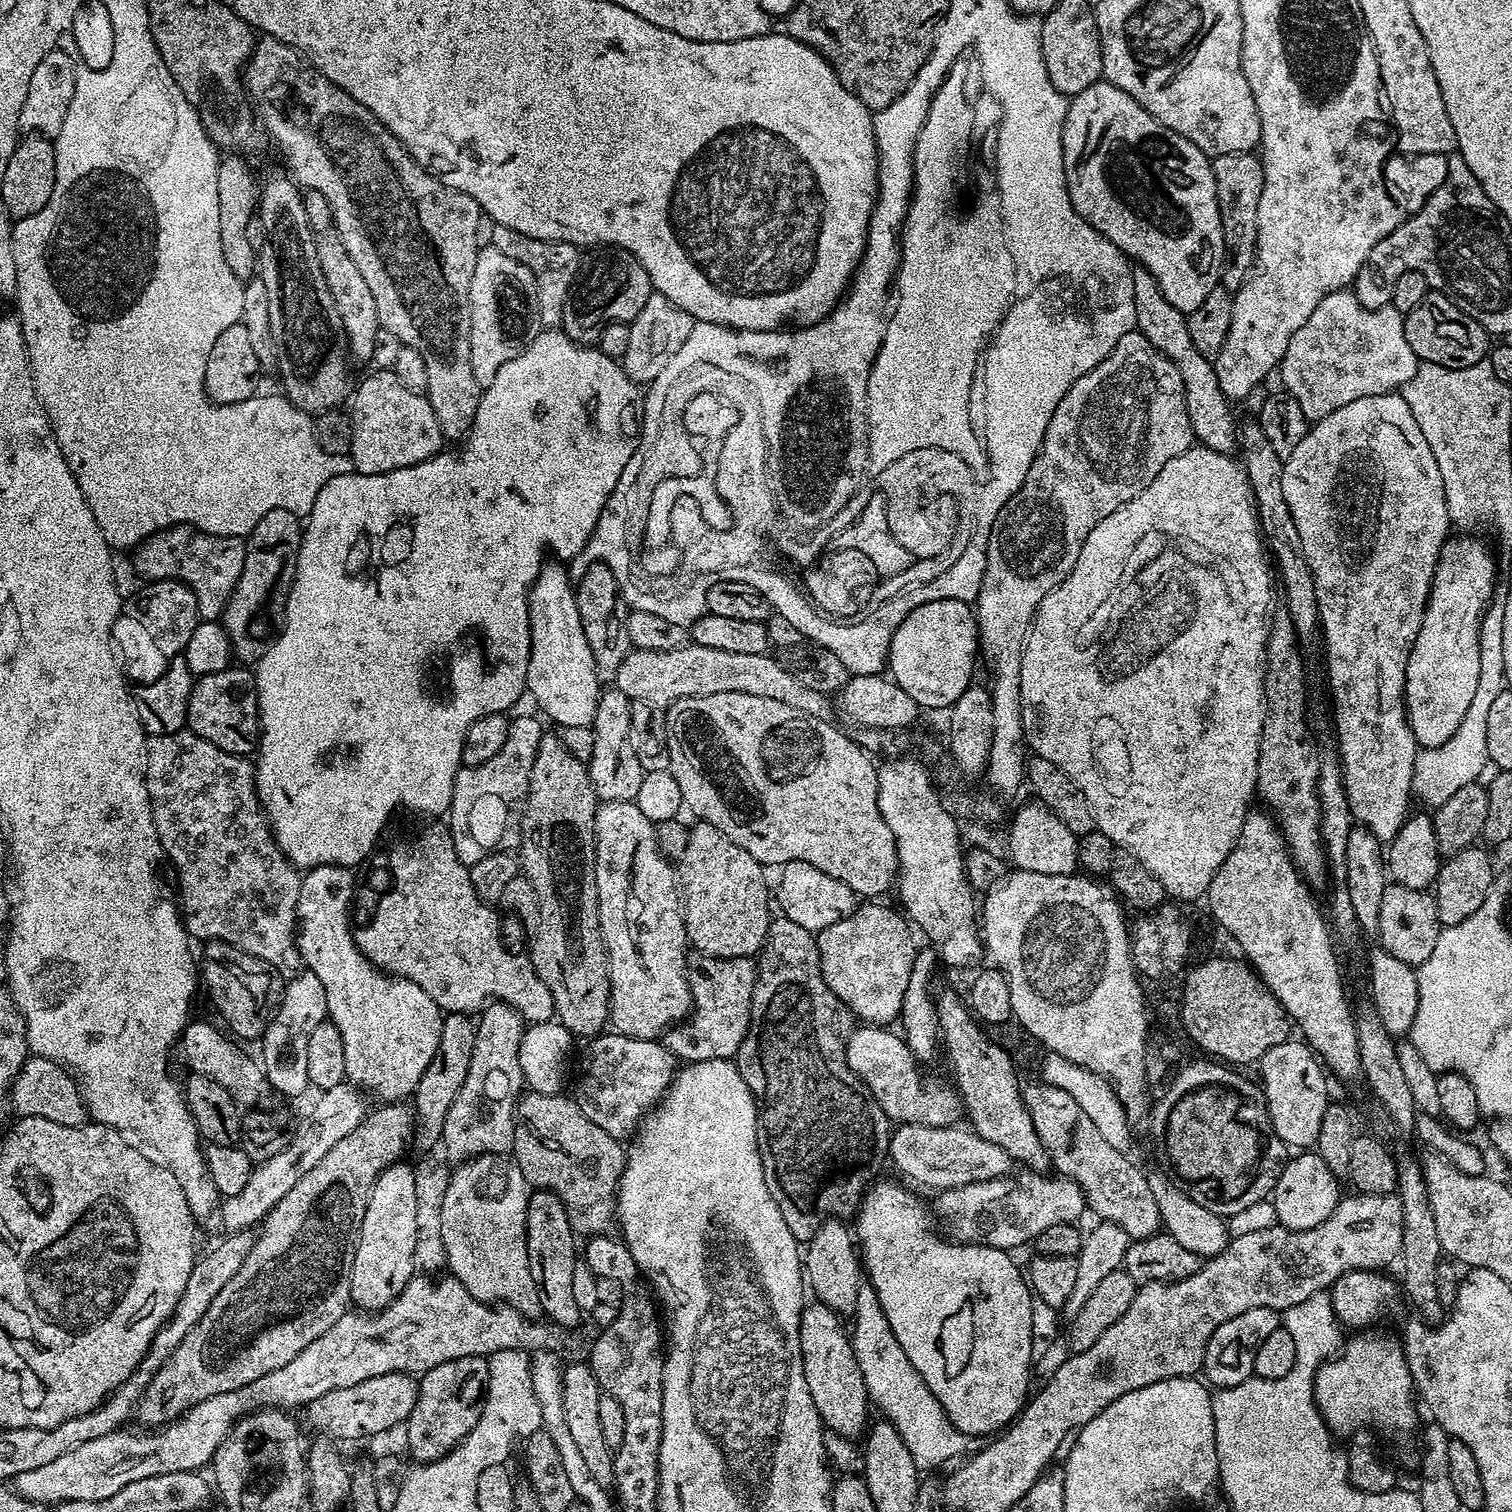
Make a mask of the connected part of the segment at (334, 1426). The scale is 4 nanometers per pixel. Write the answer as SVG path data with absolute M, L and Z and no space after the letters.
M391 1372L378 1378L366 1378L366 1382L357 1382L354 1386L342 1386L342 1390L330 1390L330 1394L322 1394L314 1403L307 1405L308 1420L321 1433L327 1434L337 1442L344 1440L360 1440L363 1436L376 1436L379 1432L388 1432L405 1423L414 1410L414 1404L420 1393L420 1385L415 1375L407 1372Z

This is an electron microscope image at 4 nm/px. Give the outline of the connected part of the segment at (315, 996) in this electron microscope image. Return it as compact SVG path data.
M301 971L291 977L287 984L288 989L284 992L284 1001L281 1002L276 1017L273 1020L271 1017L270 1023L264 1029L262 1063L267 1071L273 1093L300 1096L310 1088L306 1074L306 1046L310 1043L310 1034L314 1031L314 1026L318 1026L326 1019L328 1007L326 990L322 990L322 982L318 982L318 978L312 972Z

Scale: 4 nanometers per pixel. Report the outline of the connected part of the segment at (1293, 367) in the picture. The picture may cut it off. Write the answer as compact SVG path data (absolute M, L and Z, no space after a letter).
M1341 290L1331 292L1306 318L1305 324L1292 335L1290 346L1286 346L1286 354L1280 359L1278 377L1286 391L1302 406L1302 414L1310 422L1326 418L1326 414L1334 414L1334 410L1354 402L1354 398L1370 398L1378 394L1396 392L1403 389L1410 378L1414 378L1418 361L1414 350L1410 350L1410 342L1406 342L1404 329L1405 313L1391 306L1387 308L1367 308L1358 302L1355 291Z

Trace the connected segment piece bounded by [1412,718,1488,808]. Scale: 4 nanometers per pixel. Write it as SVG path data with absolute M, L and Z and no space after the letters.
M1467 718L1462 720L1461 726L1454 735L1442 746L1426 748L1417 751L1414 764L1414 778L1412 779L1413 795L1437 808L1463 786L1475 783L1488 766L1486 754L1486 732L1476 732L1480 724L1468 724Z

